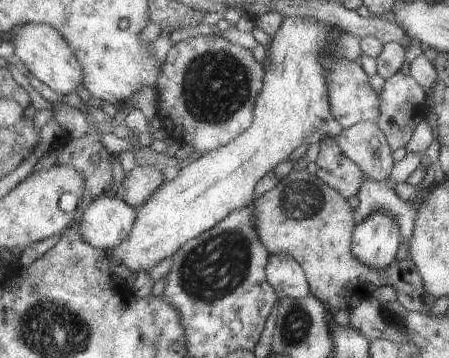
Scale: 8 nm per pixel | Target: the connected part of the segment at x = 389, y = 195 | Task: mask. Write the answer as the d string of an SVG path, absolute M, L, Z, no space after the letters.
M364 177L359 193L359 205L356 209L356 222L361 223L376 209L395 216L400 221L402 242L410 247L410 237L414 234L418 209L409 202L400 199L389 183Z

